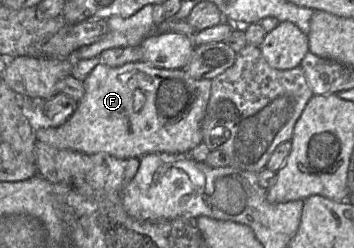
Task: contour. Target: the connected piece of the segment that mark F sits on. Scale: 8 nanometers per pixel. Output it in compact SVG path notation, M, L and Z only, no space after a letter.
M144 61L119 67L100 63L83 81L85 95L73 115L59 126L36 131L38 141L85 154L107 153L116 158L141 158L150 153L190 153L202 142L201 124L210 97L211 80L195 80L184 69L162 69Z

